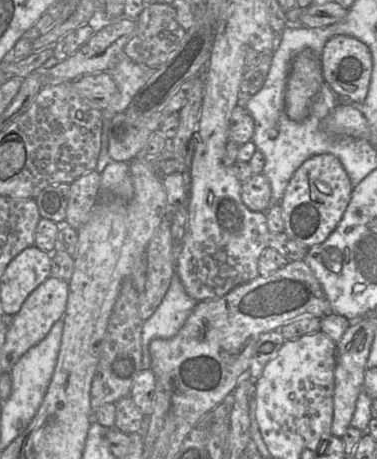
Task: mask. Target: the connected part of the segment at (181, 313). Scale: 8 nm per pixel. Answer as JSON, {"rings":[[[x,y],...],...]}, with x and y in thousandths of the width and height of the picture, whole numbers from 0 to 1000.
{"rings":[[[469,595],[454,606],[451,623],[427,660],[377,712],[377,804],[398,804],[395,749],[411,736],[462,734],[493,702],[525,658],[504,647]]]}

